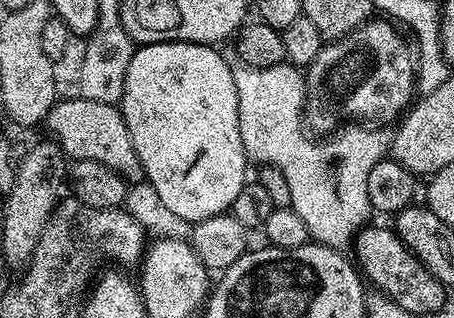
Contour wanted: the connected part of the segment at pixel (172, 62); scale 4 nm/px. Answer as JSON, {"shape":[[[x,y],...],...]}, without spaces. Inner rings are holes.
{"shape":[[[161,41],[155,45],[138,45],[132,55],[132,63],[128,63],[128,75],[124,75],[124,91],[120,102],[122,118],[128,127],[128,135],[132,135],[132,147],[136,147],[136,155],[142,164],[145,180],[150,180],[150,185],[154,188],[159,203],[172,216],[179,217],[182,221],[190,221],[189,223],[197,223],[227,212],[241,189],[248,184],[248,177],[246,177],[248,155],[244,151],[244,143],[240,139],[240,111],[238,110],[234,70],[231,62],[226,62],[217,53],[218,51],[217,48],[197,45],[191,41]]]}

